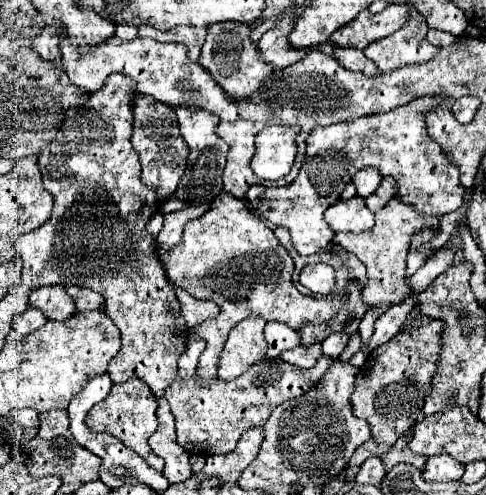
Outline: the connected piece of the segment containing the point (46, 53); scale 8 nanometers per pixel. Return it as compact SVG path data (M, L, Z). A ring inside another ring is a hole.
M51 22L49 26L45 26L45 28L41 30L39 36L33 38L31 48L33 48L43 60L51 60L51 62L57 62L57 60L59 60L57 28L63 28L63 24L61 24L61 22Z

